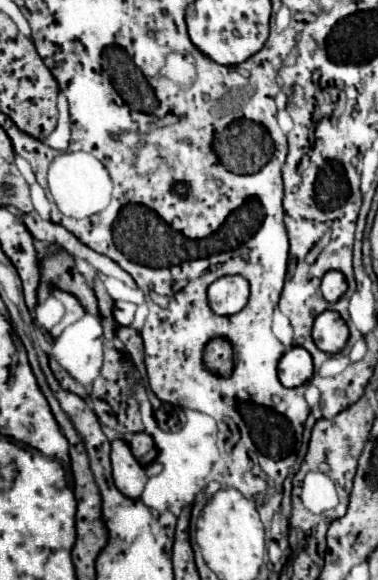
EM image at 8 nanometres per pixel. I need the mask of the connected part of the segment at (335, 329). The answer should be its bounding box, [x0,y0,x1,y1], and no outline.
[313,310,349,354]

